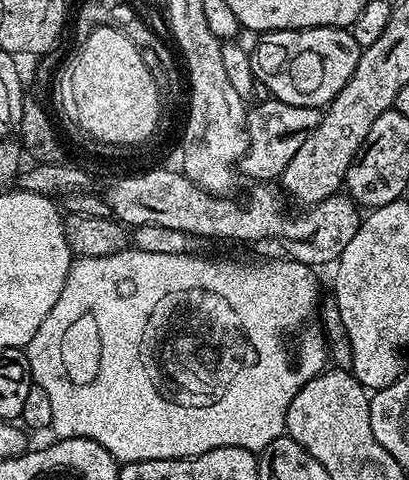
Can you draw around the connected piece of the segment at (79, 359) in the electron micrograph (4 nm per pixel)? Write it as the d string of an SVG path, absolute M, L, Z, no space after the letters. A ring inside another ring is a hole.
M128 247L121 253L106 257L77 257L74 260L69 268L67 283L63 283L63 291L59 291L59 299L55 299L55 307L51 307L47 319L39 323L39 331L35 331L27 346L33 383L43 387L43 391L47 391L47 396L51 399L51 429L52 432L57 432L58 438L86 437L107 447L107 451L111 451L118 463L124 463L194 457L215 447L243 447L260 451L267 447L265 441L271 443L269 425L286 432L285 426L281 424L281 417L287 419L288 408L302 382L299 375L290 370L285 353L277 346L277 324L283 311L295 304L307 306L305 317L318 316L319 297L317 281L313 278L314 270L302 261L292 259L257 261L254 265L244 265L241 261L216 261L213 257L196 257L195 254L193 251L183 254L152 254Z

